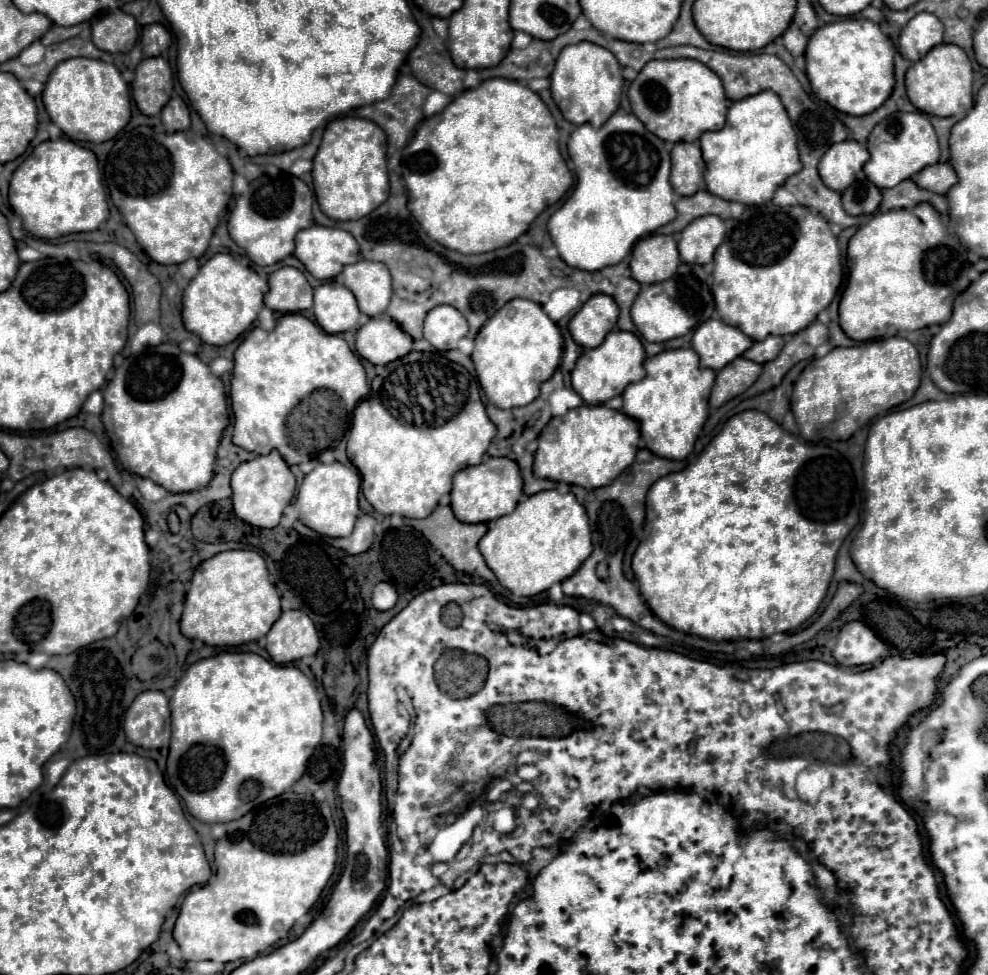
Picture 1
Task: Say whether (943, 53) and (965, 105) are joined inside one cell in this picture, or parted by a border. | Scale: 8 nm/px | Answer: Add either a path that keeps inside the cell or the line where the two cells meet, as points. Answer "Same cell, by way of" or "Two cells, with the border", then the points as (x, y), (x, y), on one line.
Same cell, by way of (951, 80)

